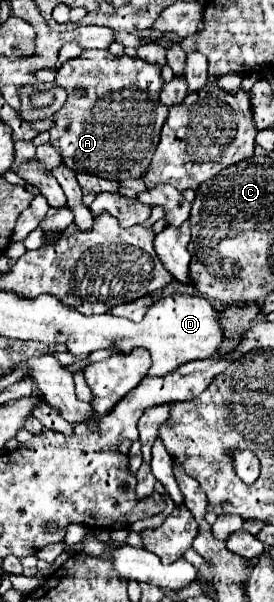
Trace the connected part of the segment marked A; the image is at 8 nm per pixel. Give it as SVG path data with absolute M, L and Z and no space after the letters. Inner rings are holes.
M88 51L82 57L70 59L56 73L56 83L66 89L68 101L54 115L56 125L50 129L50 143L60 153L64 165L74 173L92 173L112 181L142 179L150 167L152 155L160 141L160 129L168 117L168 107L160 105L160 89L164 79L158 65L150 65L128 55L116 57L110 51Z

